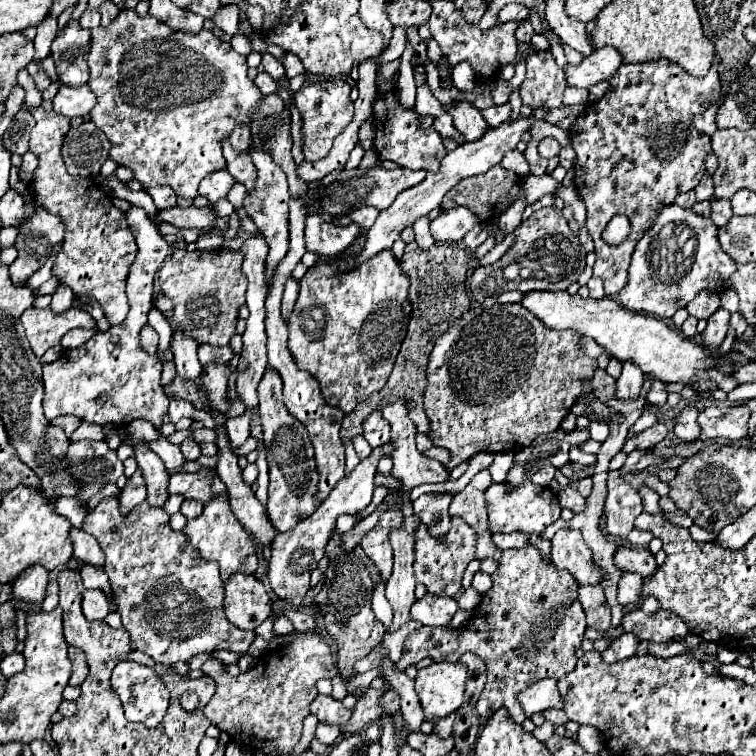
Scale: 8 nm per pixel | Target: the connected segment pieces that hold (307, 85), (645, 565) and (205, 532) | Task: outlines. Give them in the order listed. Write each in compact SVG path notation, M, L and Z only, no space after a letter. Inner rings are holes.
M342 78L324 80L324 82L304 82L304 86L296 92L296 106L302 114L302 132L304 132L304 156L306 160L320 160L324 158L334 138L352 122L354 104L350 100L350 84Z
M618 546L614 552L614 564L622 572L638 572L642 576L650 576L656 572L654 554L648 548Z
M228 496L212 498L204 506L204 512L198 518L188 520L188 524L184 528L184 534L190 538L194 548L198 548L202 558L216 560L220 564L220 572L222 572L224 582L226 582L226 578L230 578L236 572L254 574L256 568L258 568L258 548L256 548L250 532L244 530L240 520L232 514Z

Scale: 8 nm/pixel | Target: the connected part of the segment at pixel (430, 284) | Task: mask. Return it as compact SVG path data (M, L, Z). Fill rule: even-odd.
M410 242L404 250L404 256L400 260L402 272L410 278L410 300L412 300L412 318L408 324L408 334L402 342L402 348L398 352L394 370L386 382L386 386L370 394L362 404L356 406L354 412L344 416L342 422L342 442L348 442L356 434L362 434L364 420L372 414L372 410L380 410L386 404L392 402L406 402L408 416L414 422L416 430L420 434L428 432L428 418L424 414L422 406L422 394L426 388L426 366L430 350L456 318L460 318L470 308L470 296L466 292L466 272L468 272L468 254L460 244L434 244L428 250L420 250L416 242Z

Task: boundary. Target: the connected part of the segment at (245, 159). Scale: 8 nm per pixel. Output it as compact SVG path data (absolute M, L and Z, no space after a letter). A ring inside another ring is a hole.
M224 138L222 142L222 150L224 150L224 158L226 158L226 170L238 180L242 182L246 188L254 186L256 182L256 166L252 164L250 152L238 152L230 146L228 138Z

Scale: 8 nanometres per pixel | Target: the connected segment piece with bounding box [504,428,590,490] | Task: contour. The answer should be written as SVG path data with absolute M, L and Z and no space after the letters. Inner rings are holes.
M576 428L574 432L554 430L550 434L538 436L530 446L524 450L518 450L514 454L514 462L510 472L506 474L504 482L510 490L522 486L526 480L530 480L544 464L552 464L554 468L562 468L568 462L568 450L572 444L582 444L590 438L588 430Z

